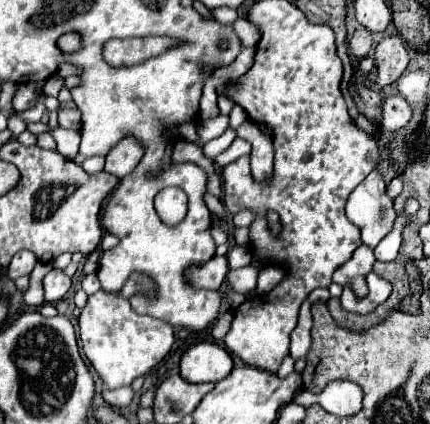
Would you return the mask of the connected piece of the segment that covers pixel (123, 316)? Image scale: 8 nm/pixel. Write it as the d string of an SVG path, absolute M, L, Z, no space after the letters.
M105 290L91 294L87 306L81 310L79 336L85 356L111 390L131 386L137 376L147 374L155 364L159 364L173 346L173 328L167 322L137 314L127 296Z

